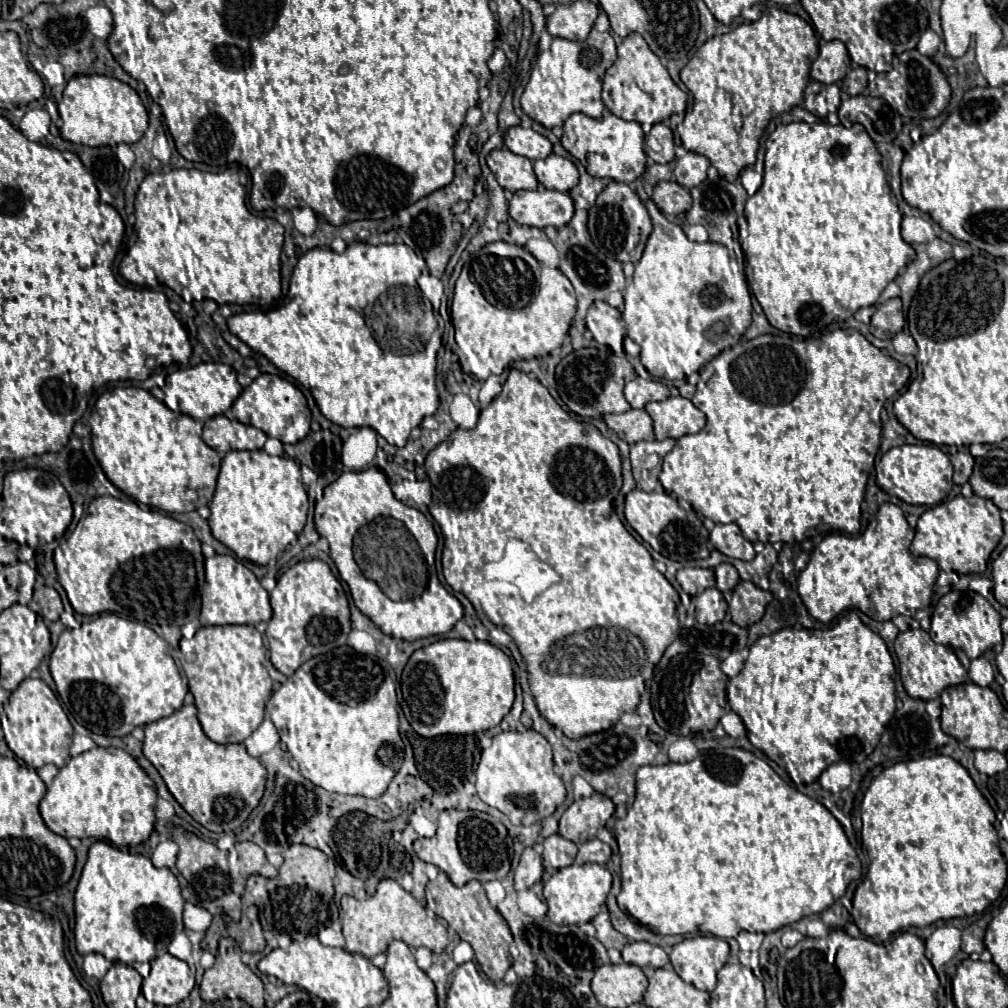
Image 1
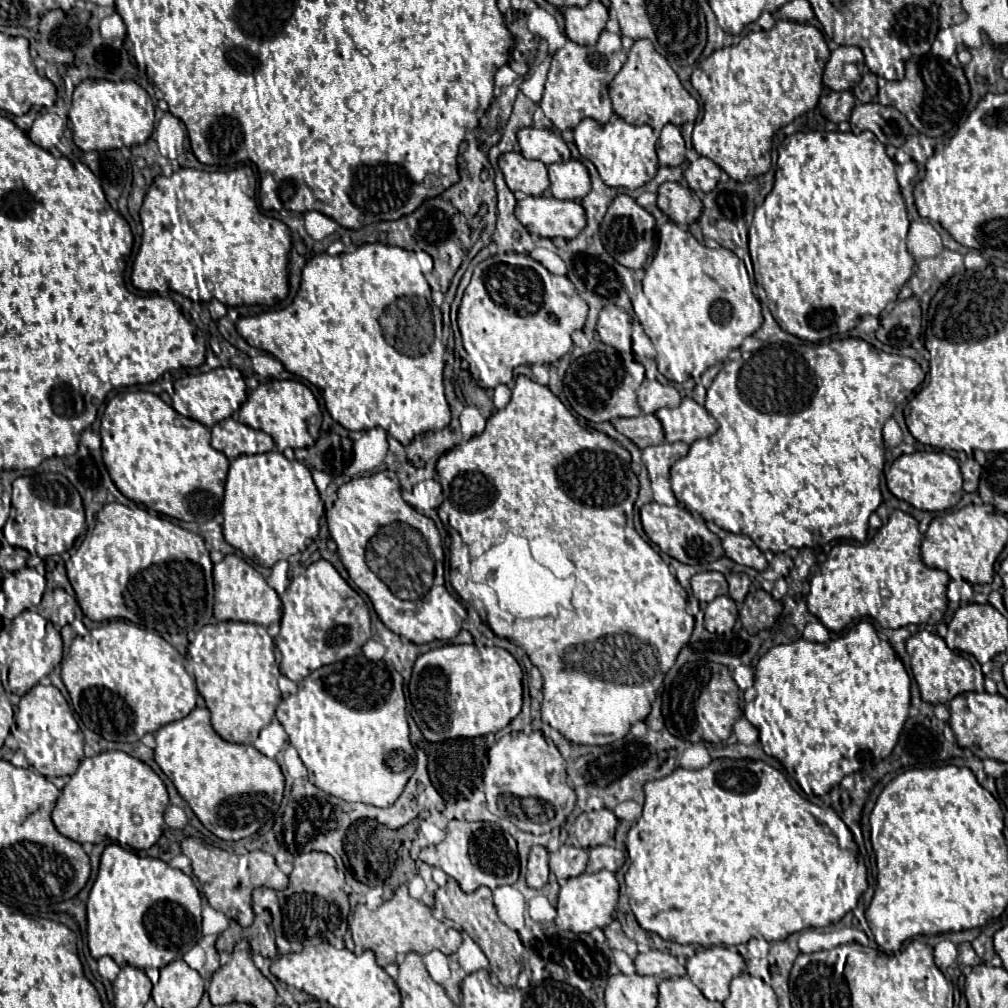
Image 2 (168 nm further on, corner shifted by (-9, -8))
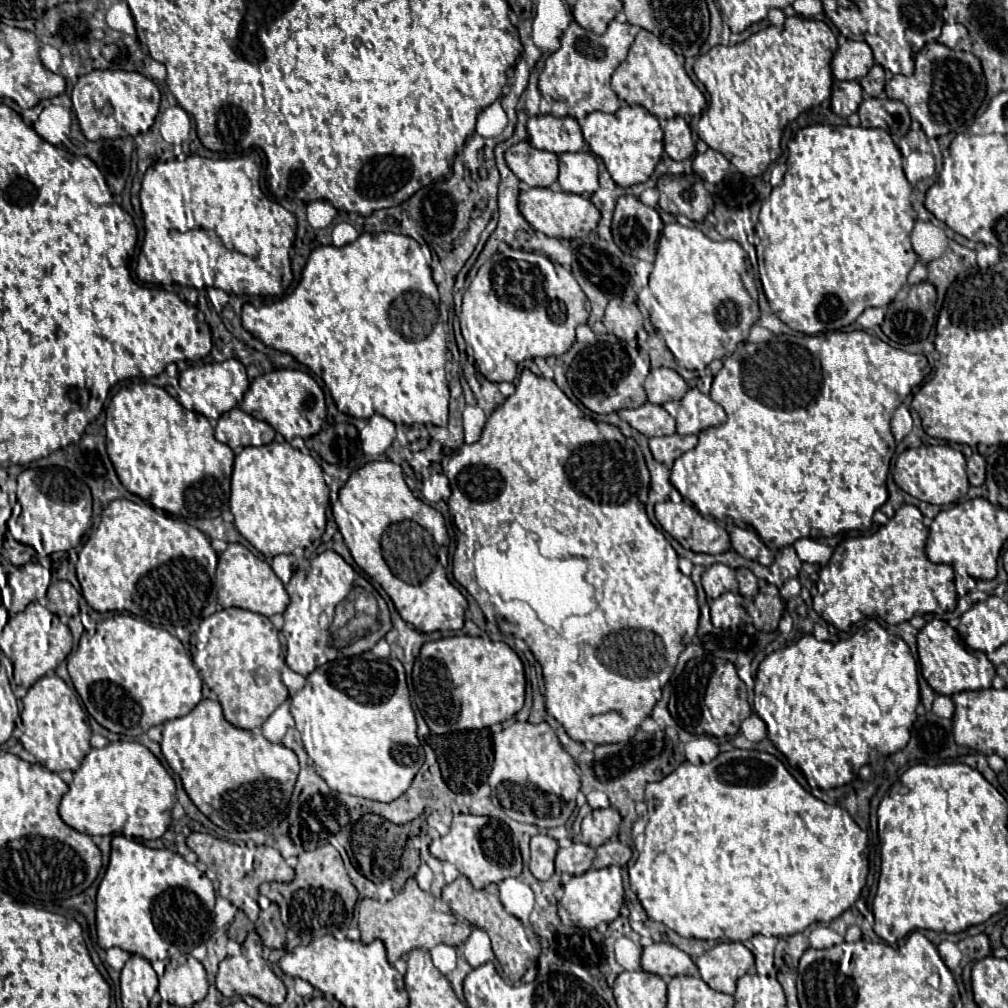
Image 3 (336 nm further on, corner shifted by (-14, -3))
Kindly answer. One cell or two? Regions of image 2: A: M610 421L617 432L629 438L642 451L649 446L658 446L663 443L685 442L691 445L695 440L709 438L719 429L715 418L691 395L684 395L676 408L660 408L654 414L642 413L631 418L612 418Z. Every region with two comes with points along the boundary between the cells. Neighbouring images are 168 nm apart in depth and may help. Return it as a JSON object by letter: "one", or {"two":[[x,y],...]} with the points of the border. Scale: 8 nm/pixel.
{"A":{"two":[[654,412],[654,415],[660,421],[666,442]]}}

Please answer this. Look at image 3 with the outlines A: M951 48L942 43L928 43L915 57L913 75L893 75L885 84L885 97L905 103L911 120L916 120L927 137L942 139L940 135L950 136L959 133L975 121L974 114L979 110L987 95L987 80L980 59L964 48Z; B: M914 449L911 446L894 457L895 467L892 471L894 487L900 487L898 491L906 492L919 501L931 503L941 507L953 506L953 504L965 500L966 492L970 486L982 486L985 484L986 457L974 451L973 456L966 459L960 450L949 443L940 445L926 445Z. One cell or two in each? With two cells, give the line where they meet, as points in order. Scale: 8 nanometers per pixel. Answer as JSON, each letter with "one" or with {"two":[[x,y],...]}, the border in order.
{"A":"one","B":{"two":[[967,459],[966,475],[971,485]]}}

